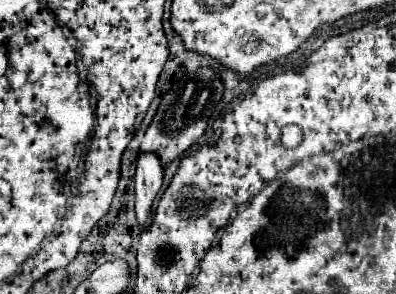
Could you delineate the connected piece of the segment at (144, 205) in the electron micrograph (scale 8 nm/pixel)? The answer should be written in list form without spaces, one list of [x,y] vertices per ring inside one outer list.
[[[144,152],[136,158],[136,216],[140,226],[146,224],[146,218],[150,216],[150,206],[154,196],[158,194],[162,186],[162,162],[158,154]]]

